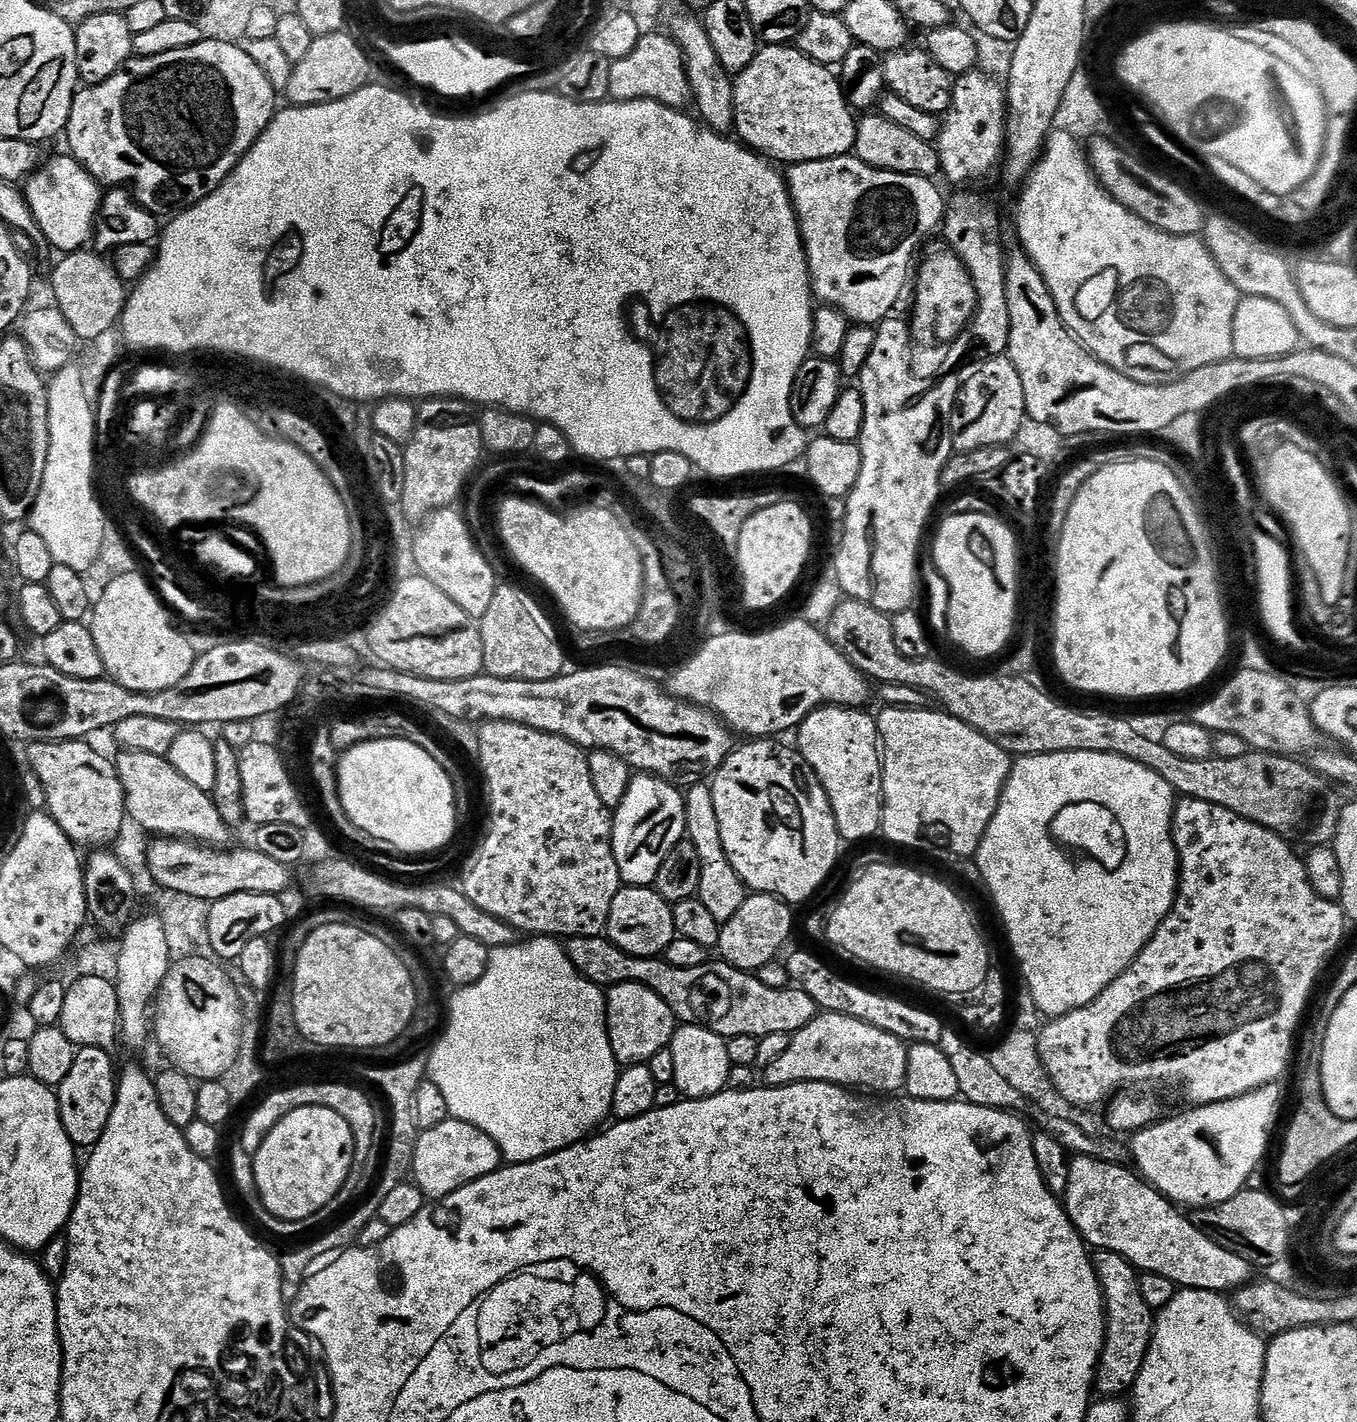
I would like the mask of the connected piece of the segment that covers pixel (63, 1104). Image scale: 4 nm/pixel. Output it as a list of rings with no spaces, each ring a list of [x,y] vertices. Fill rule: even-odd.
[[[82,1048],[76,1053],[70,1074],[58,1085],[62,1126],[77,1149],[88,1150],[99,1144],[115,1104],[118,1076],[112,1073],[112,1060],[102,1048]]]

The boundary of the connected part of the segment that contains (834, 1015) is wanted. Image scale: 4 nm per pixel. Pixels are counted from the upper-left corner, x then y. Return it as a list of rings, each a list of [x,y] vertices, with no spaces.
[[[821,1011],[810,1023],[802,1026],[802,1030],[791,1033],[788,1041],[789,1044],[769,1062],[768,1069],[764,1072],[763,1083],[769,1087],[777,1088],[813,1080],[862,1088],[865,1082],[876,1080],[874,1076],[870,1076],[872,1066],[866,1060],[870,1044],[888,1045],[890,1058],[906,1060],[898,1046],[901,1040],[894,1038],[886,1030],[878,1030],[878,1026],[870,1026],[858,1018],[850,1018],[837,1012]]]

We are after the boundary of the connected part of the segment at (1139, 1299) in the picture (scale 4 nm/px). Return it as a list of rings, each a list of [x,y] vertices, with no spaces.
[[[1103,1250],[1093,1251],[1090,1259],[1100,1280],[1106,1309],[1104,1347],[1100,1349],[1100,1361],[1104,1363],[1104,1394],[1119,1397],[1132,1388],[1142,1370],[1142,1362],[1148,1353],[1148,1343],[1152,1340],[1154,1308],[1144,1301],[1144,1292],[1140,1289],[1141,1277],[1129,1260]]]

